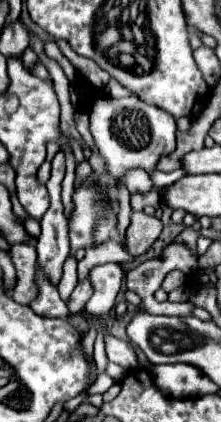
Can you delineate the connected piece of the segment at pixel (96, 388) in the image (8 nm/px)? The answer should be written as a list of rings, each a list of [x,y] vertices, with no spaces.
[[[101,372],[99,376],[97,376],[97,380],[89,386],[89,390],[87,390],[87,394],[103,394],[107,388],[111,388],[115,384],[115,380],[109,376],[109,374],[105,374],[105,372]]]

